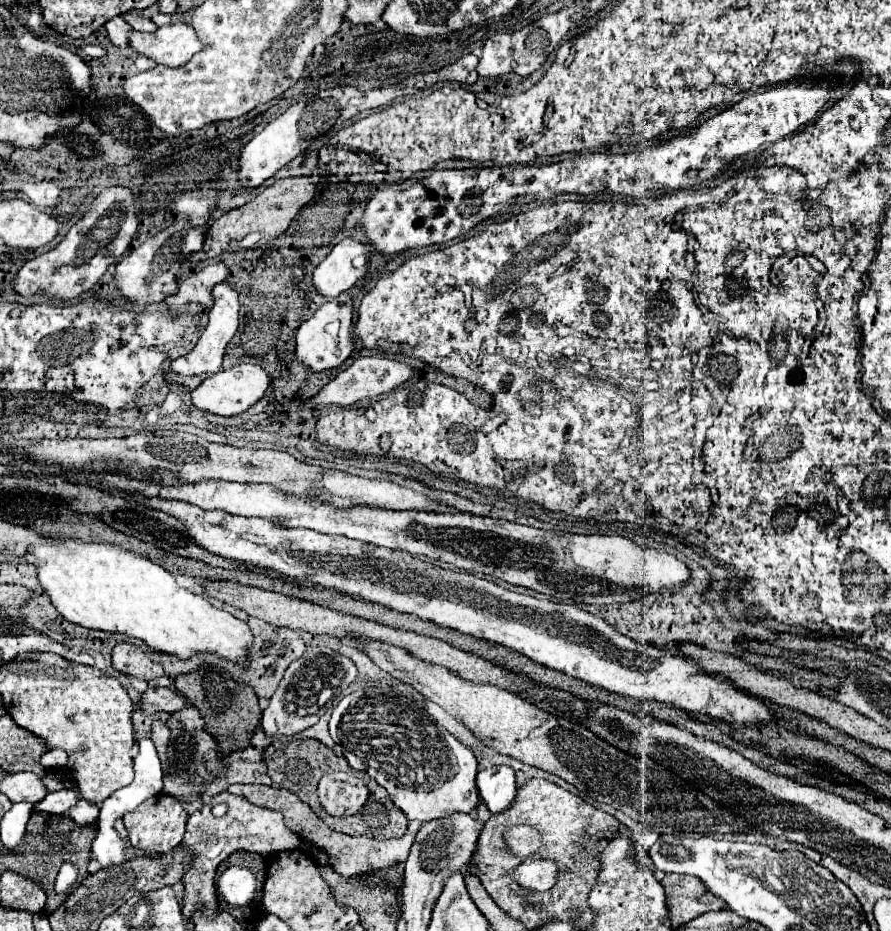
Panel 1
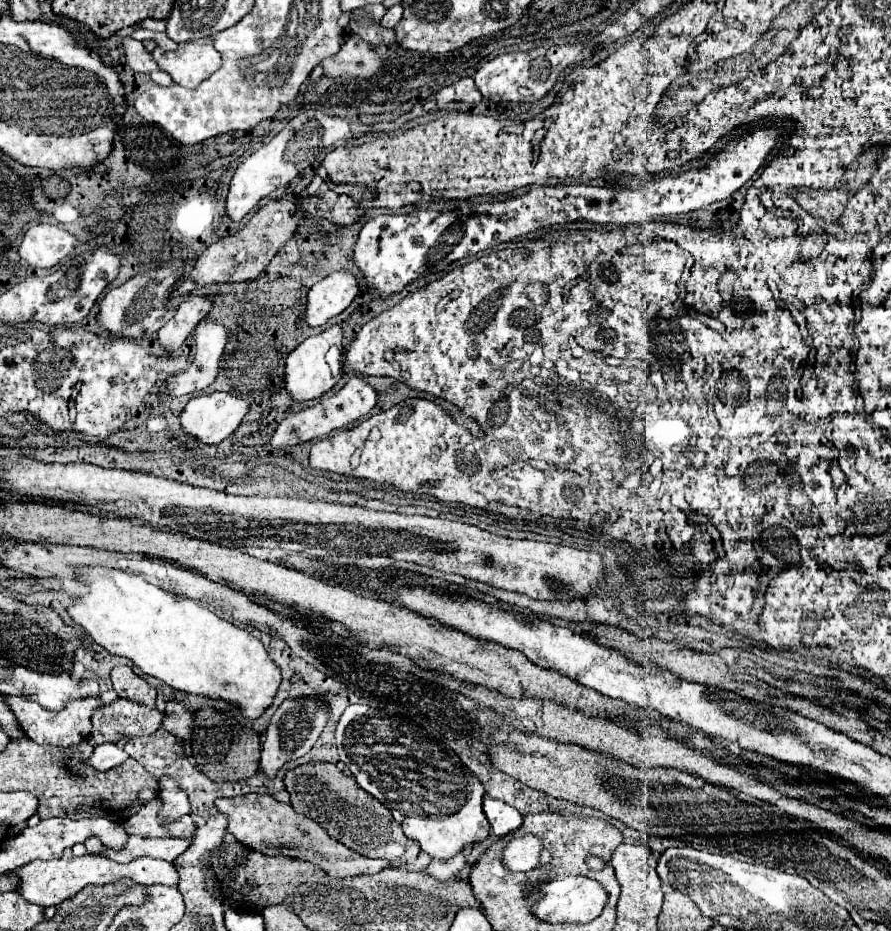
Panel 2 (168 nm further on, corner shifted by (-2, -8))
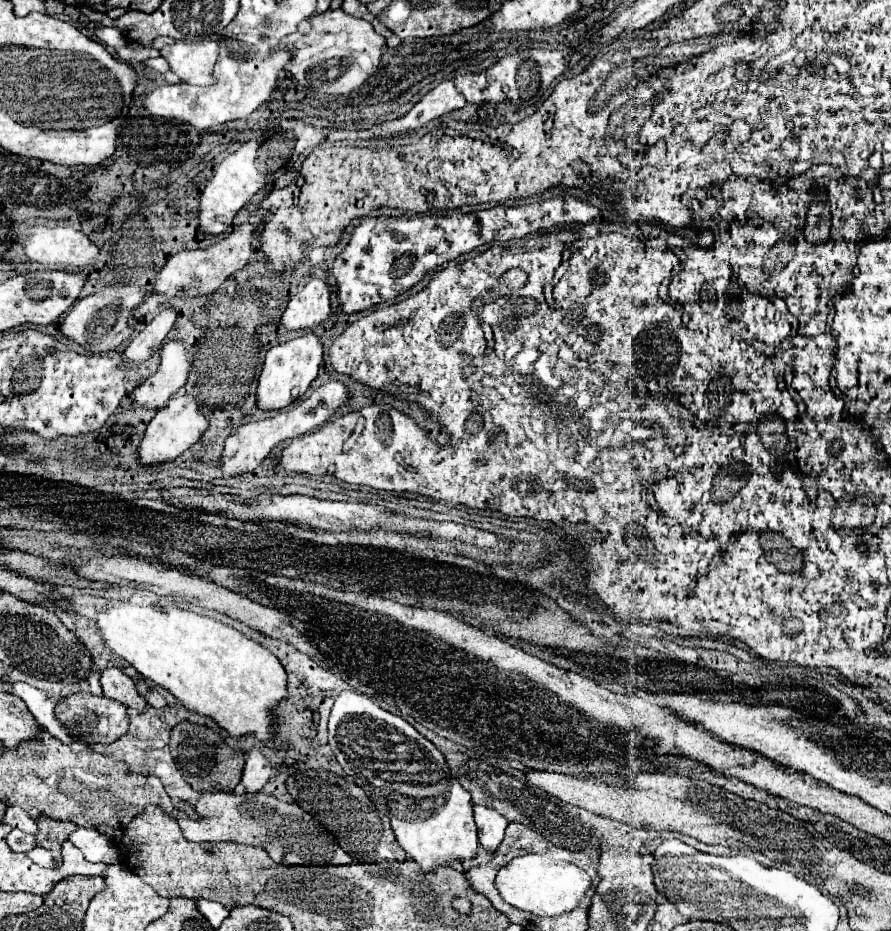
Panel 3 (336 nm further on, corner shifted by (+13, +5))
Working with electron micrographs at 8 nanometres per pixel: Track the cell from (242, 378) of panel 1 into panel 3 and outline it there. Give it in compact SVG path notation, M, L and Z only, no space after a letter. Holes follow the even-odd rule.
M174 396L168 408L156 412L152 422L148 424L144 438L138 448L138 462L142 466L160 466L166 462L174 462L182 452L186 452L192 444L196 444L202 432L208 428L208 420L198 408L198 400L194 396Z

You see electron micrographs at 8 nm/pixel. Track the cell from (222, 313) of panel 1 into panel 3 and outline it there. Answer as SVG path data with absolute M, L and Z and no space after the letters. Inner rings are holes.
M168 342L160 350L160 364L154 376L132 392L132 402L142 408L166 408L168 400L186 384L190 362L180 342Z

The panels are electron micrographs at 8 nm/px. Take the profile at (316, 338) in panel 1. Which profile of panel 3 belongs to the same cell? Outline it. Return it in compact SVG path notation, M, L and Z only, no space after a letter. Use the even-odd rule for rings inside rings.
M314 334L294 338L286 344L278 344L268 350L256 392L256 406L260 410L280 410L298 400L310 386L310 382L318 376L318 368L322 362L322 344Z

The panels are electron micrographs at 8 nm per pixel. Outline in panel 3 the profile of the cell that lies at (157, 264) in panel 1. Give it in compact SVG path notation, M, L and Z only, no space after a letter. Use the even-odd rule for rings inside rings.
M104 286L100 292L86 296L74 304L68 316L60 324L60 332L80 344L90 354L104 354L118 350L134 332L134 310L144 300L144 292L138 286Z

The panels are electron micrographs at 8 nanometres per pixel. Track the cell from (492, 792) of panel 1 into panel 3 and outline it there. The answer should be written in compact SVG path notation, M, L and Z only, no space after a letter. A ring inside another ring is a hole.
M474 808L474 816L476 816L476 828L478 828L478 840L482 844L482 848L490 854L494 854L504 838L504 830L508 826L508 822L504 820L504 816L500 816L498 812L492 812L492 808Z

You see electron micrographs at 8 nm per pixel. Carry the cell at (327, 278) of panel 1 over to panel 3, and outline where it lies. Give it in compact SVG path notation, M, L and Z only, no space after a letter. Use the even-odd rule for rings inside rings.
M312 278L288 304L282 314L286 330L310 330L320 326L330 314L330 290L320 278Z

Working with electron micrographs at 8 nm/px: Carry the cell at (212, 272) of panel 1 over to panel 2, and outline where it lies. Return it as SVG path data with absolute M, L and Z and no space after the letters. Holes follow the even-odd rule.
M193 295L193 297L185 299L179 305L177 313L157 331L161 347L165 347L167 353L179 349L181 343L189 335L193 335L193 331L201 323L201 319L207 317L211 307L213 307L213 303L211 303L211 297L207 297L207 295Z

